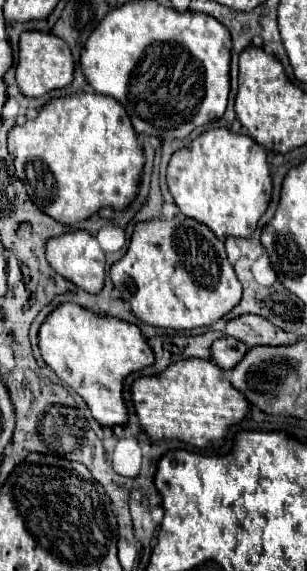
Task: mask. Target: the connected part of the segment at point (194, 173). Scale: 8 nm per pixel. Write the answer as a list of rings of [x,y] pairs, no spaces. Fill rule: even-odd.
[[[228,128],[208,130],[200,134],[190,146],[172,154],[172,160],[168,164],[168,188],[180,212],[212,228],[220,240],[226,240],[228,236],[248,238],[252,236],[258,220],[262,218],[272,200],[272,178],[266,150],[246,134],[234,134]]]

